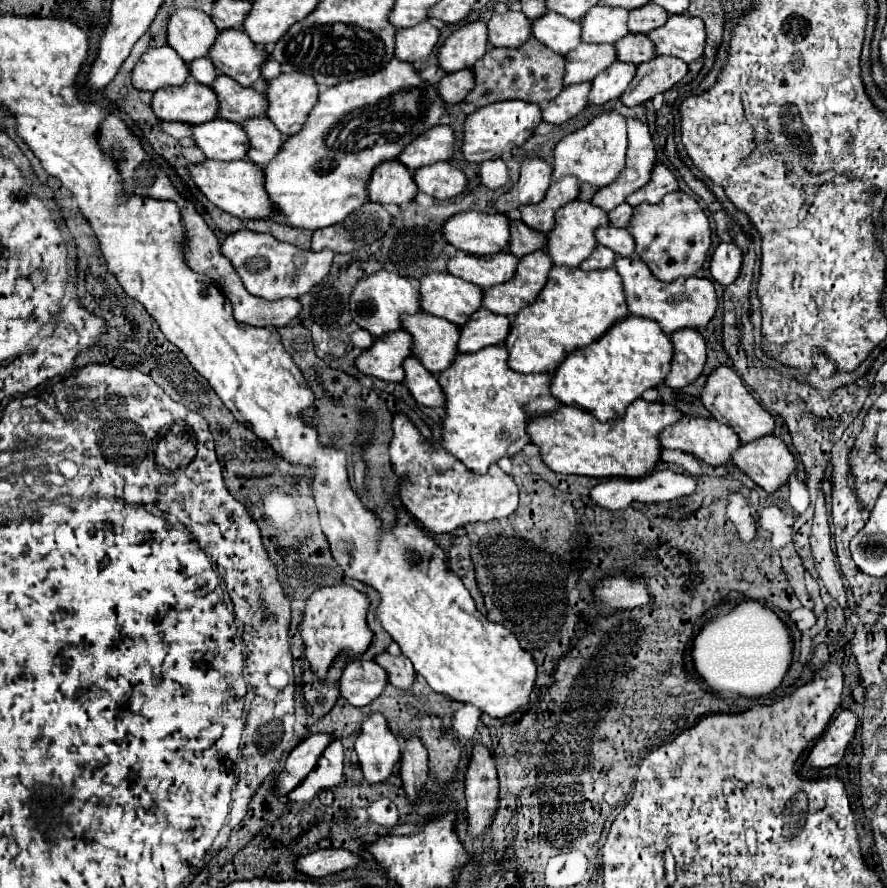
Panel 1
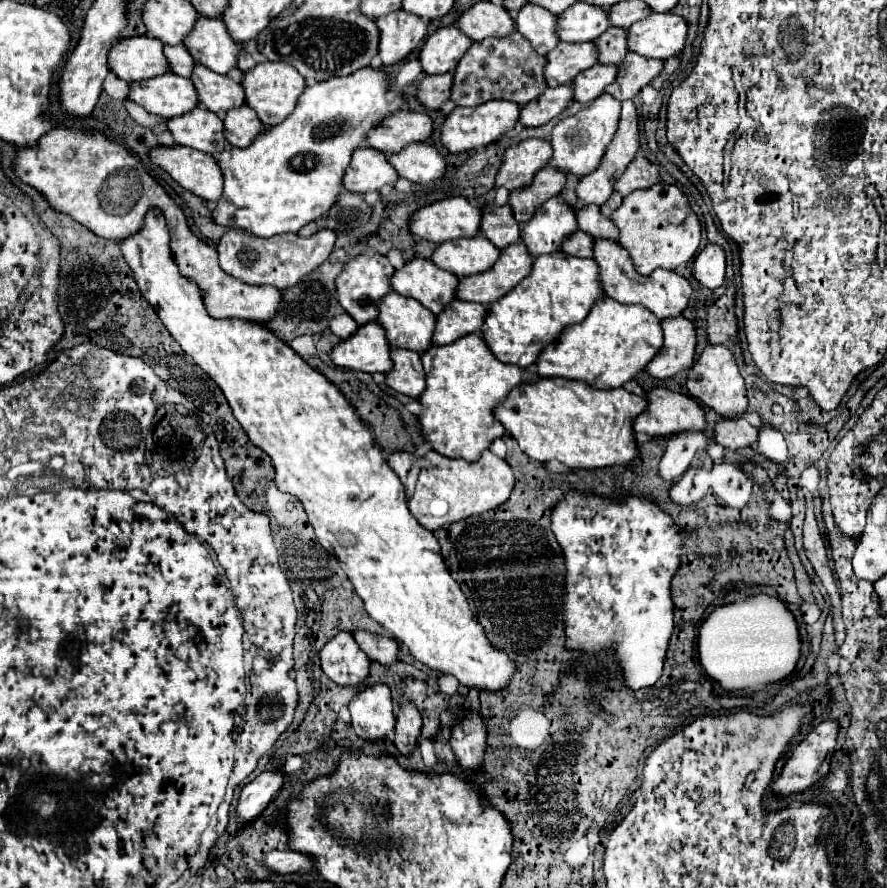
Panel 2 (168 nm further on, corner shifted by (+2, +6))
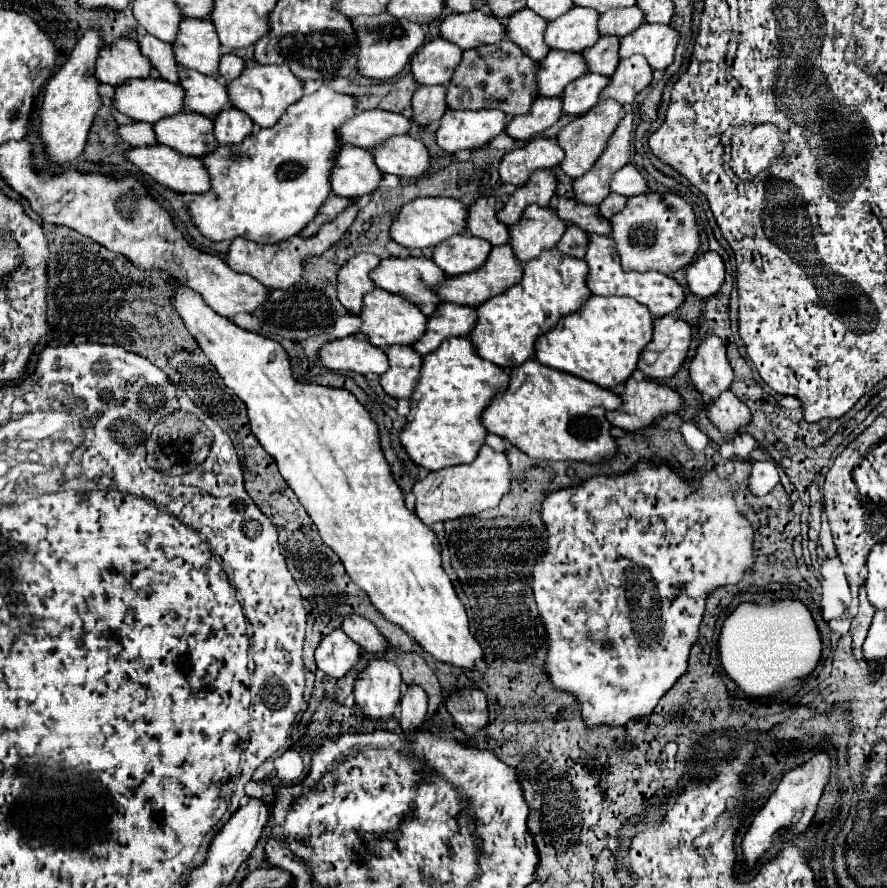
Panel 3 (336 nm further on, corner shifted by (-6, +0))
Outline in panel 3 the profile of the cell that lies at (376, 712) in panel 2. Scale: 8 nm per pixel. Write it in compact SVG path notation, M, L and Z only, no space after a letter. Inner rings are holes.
M371 660L355 680L355 702L371 720L385 722L401 698L401 674L395 662Z

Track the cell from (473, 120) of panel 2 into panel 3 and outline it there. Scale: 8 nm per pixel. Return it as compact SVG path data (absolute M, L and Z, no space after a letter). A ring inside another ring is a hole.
M447 110L439 120L435 140L439 148L453 154L457 150L475 150L491 138L505 132L507 116L495 110Z

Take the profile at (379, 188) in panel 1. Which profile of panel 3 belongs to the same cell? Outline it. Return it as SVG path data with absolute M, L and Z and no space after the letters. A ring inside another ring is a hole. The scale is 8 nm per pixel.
M341 144L329 176L331 192L345 198L359 198L373 192L381 176L383 174L375 168L375 162L371 162L371 152L351 144Z

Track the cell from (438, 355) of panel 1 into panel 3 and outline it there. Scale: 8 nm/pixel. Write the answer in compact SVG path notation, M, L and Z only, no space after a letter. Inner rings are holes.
M381 288L367 292L367 296L363 298L363 308L359 312L359 318L361 318L361 332L369 338L373 346L381 350L387 350L391 344L411 346L419 338L419 334L425 332L425 320L427 320L427 316L421 314L419 308L415 308L411 302Z

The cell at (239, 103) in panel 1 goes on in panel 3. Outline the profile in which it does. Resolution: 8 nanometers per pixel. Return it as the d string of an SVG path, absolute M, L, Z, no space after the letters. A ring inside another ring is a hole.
M179 68L179 84L185 90L185 110L213 118L223 108L231 106L227 86L219 84L213 76L203 76L201 72Z

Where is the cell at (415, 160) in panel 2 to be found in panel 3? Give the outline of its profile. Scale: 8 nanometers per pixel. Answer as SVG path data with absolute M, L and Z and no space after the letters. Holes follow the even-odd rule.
M409 134L391 136L369 152L381 172L389 172L399 178L423 176L423 172L429 170L427 148L419 138L411 138Z

